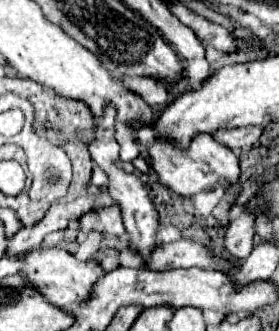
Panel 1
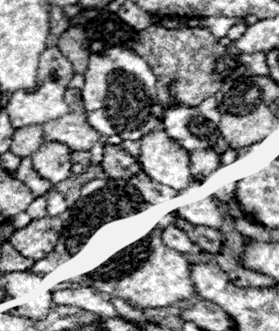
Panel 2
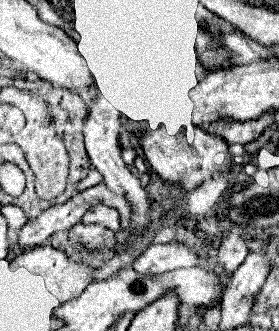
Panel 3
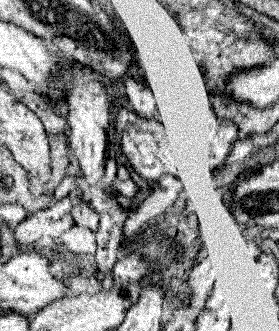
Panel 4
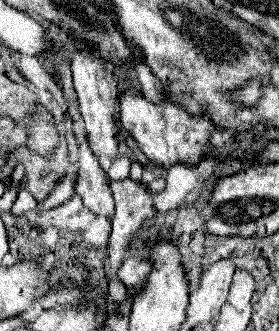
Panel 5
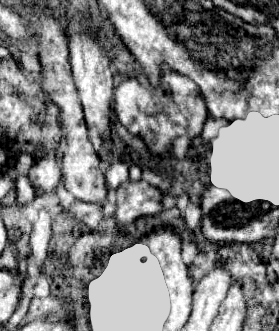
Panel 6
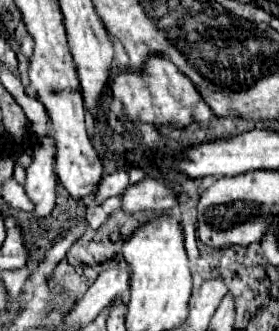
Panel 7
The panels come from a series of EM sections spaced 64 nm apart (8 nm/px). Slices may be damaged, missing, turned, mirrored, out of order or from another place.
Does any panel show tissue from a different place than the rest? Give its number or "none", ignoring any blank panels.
2

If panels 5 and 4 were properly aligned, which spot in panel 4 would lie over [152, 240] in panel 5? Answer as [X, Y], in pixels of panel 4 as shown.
[137, 246]

